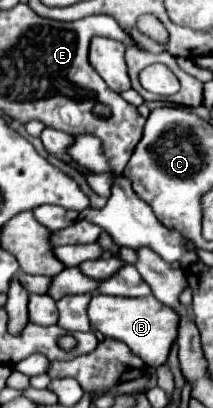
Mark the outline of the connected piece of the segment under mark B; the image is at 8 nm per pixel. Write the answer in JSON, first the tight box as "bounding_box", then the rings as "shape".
{"bounding_box":[90,294,178,368],"shape":[[[96,294],[90,300],[90,328],[104,338],[116,338],[118,342],[124,342],[132,354],[142,358],[146,366],[158,368],[166,362],[170,346],[178,336],[178,316],[170,308],[158,304],[154,296],[110,298]]]}

